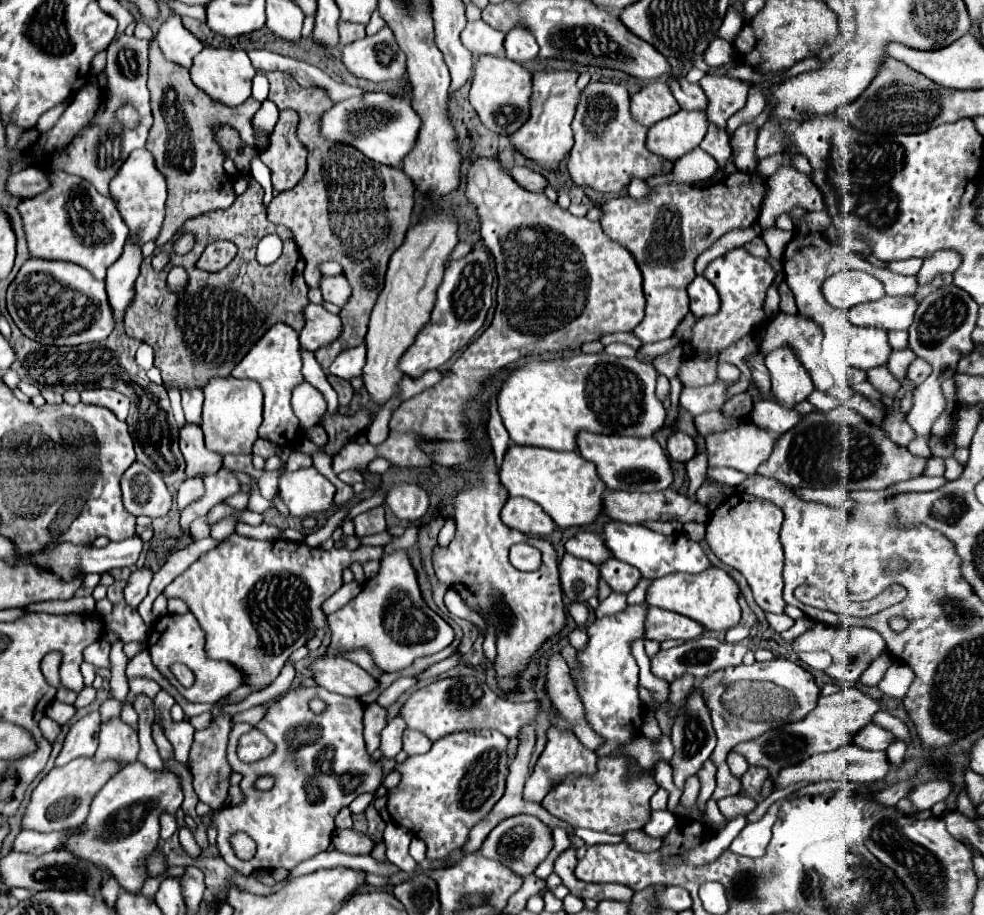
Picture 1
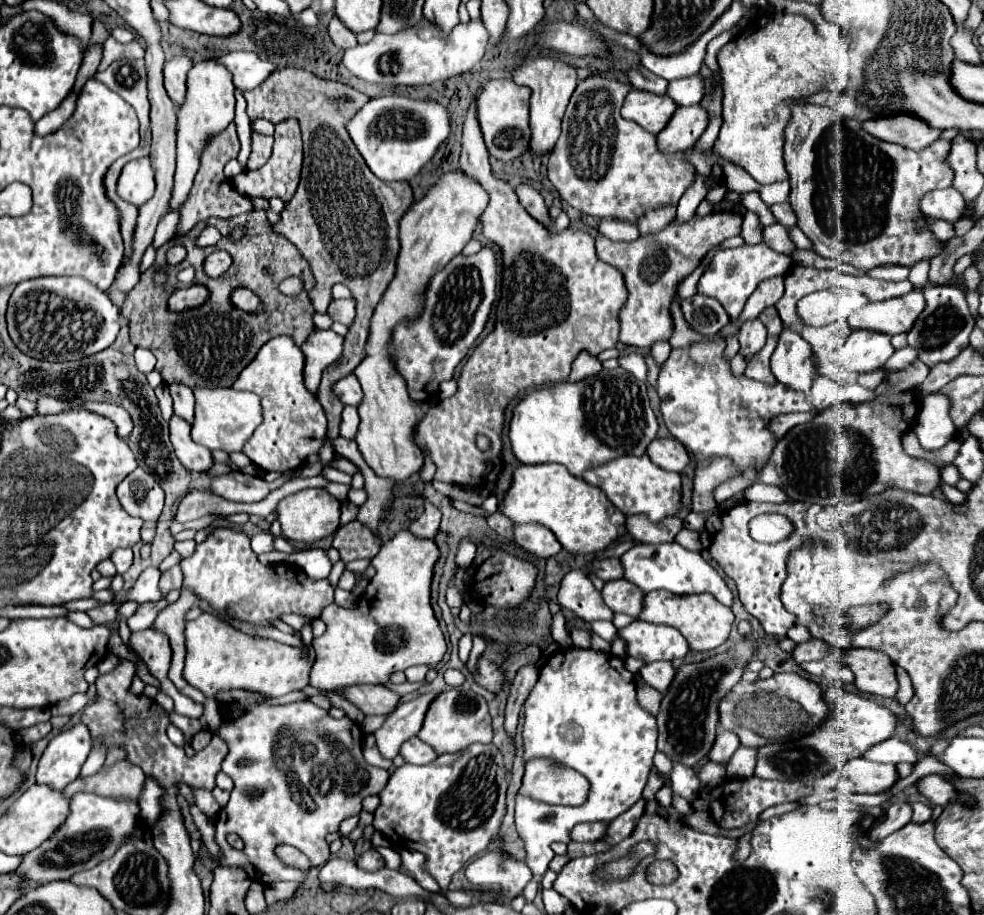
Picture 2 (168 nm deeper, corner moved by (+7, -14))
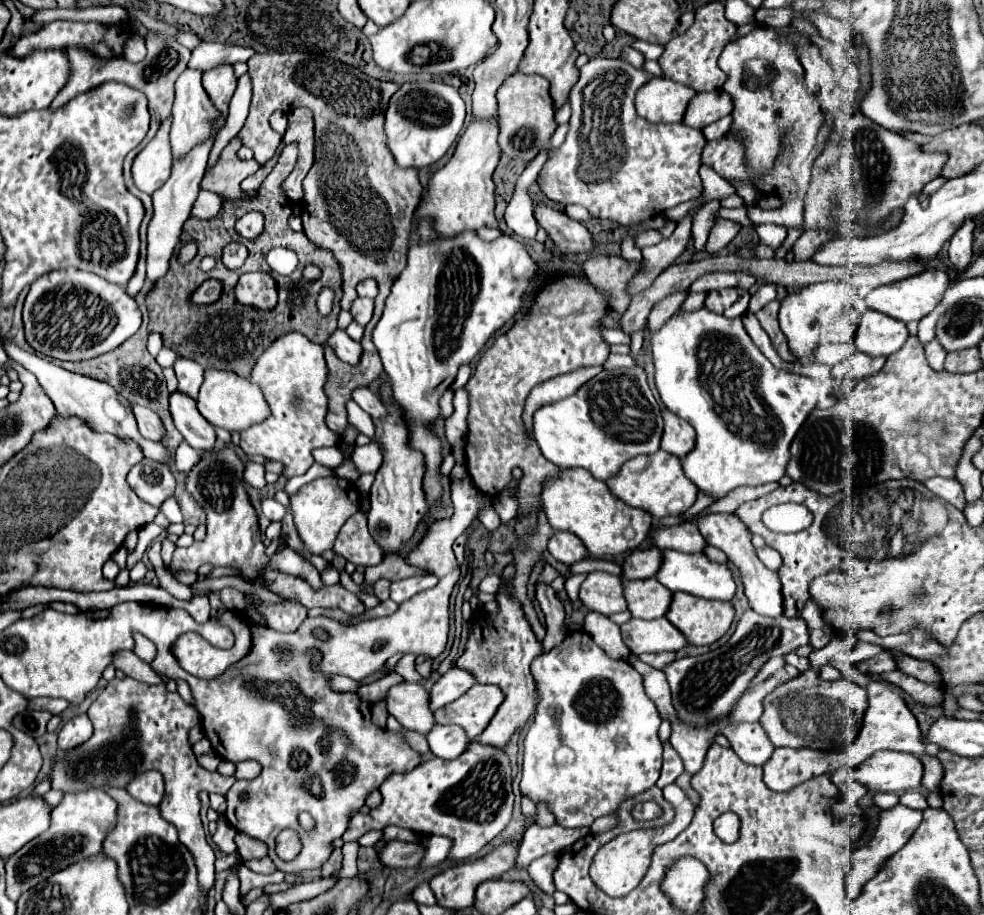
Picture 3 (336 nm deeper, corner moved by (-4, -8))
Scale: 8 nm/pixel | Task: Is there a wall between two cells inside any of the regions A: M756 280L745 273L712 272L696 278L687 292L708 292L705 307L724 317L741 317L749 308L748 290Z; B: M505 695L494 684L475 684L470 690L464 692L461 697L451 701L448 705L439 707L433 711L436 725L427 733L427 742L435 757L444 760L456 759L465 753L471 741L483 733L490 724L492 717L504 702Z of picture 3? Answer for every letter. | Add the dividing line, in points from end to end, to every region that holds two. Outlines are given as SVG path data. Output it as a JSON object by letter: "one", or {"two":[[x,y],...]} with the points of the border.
{"A":{"two":[[747,290],[739,287],[726,287],[708,292]]},"B":{"two":[[437,724],[459,724],[471,740]]}}

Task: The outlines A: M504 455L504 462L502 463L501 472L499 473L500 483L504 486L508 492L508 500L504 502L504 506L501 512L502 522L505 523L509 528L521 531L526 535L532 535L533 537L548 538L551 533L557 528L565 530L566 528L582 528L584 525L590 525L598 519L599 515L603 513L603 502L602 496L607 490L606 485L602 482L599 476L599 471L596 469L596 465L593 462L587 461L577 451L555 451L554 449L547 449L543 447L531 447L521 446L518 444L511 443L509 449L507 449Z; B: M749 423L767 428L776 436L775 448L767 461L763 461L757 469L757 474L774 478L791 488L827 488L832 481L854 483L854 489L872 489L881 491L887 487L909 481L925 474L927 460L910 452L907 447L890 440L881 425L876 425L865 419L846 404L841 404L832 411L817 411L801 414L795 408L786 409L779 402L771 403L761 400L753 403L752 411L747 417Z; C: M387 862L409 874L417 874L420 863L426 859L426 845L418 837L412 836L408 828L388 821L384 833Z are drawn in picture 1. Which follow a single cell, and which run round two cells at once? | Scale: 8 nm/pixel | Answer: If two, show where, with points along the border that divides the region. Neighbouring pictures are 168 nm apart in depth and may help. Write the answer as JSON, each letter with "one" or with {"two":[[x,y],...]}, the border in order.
{"A":{"two":[[509,497],[523,496],[530,498],[551,518],[557,527]]},"B":{"two":[[802,414],[796,424],[776,437]]},"C":{"two":[[413,836],[408,843],[407,852],[418,865]]}}

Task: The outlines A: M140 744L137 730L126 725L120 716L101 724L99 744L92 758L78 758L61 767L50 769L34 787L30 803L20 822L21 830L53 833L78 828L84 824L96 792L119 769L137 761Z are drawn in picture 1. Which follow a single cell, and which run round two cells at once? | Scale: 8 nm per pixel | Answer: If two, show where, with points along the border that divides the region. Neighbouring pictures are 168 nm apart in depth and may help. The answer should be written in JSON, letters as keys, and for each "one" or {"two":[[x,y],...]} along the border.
{"A":{"two":[[91,759],[96,762],[114,760],[124,766]]}}

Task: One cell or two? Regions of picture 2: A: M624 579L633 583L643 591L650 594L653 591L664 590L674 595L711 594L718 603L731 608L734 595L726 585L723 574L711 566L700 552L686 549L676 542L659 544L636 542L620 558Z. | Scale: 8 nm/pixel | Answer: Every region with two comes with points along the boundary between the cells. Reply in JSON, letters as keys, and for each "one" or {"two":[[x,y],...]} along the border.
{"A":"one"}

